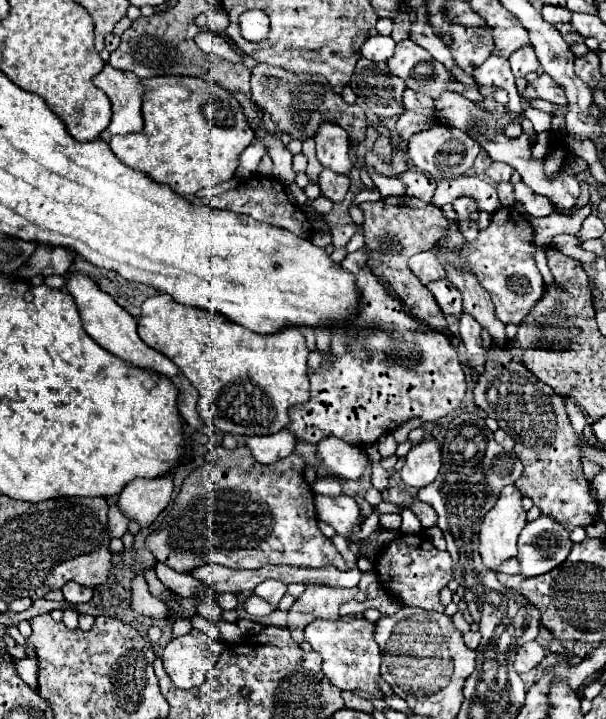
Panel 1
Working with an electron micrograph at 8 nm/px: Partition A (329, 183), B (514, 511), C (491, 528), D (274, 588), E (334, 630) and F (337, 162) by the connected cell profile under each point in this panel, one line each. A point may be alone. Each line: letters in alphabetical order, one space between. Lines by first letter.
A
B C
D
E
F

